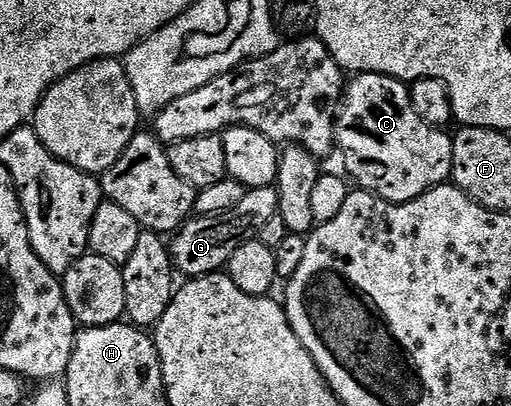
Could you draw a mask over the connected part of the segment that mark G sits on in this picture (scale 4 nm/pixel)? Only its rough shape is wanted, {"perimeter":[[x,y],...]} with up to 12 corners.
{"perimeter":[[274,187],[193,215],[170,241],[185,278],[221,272],[280,212]]}

